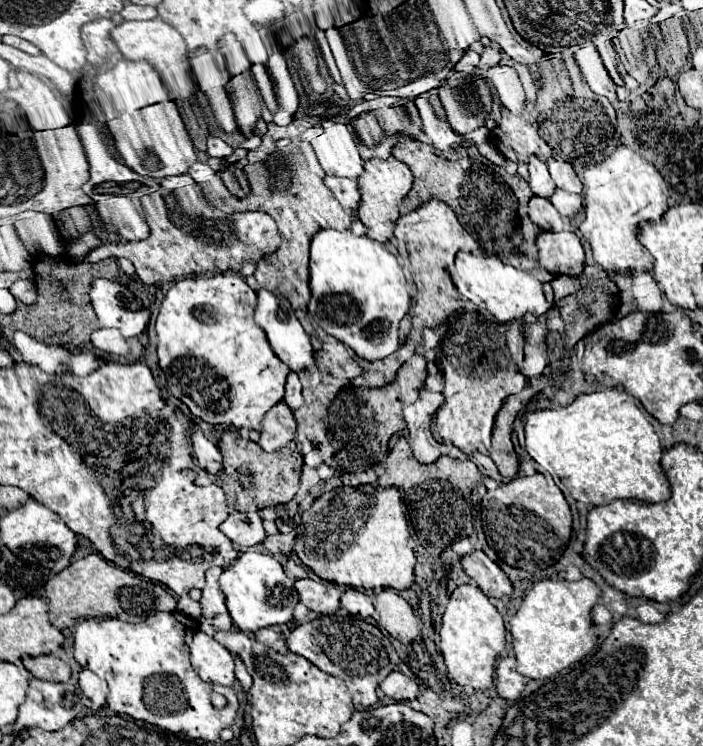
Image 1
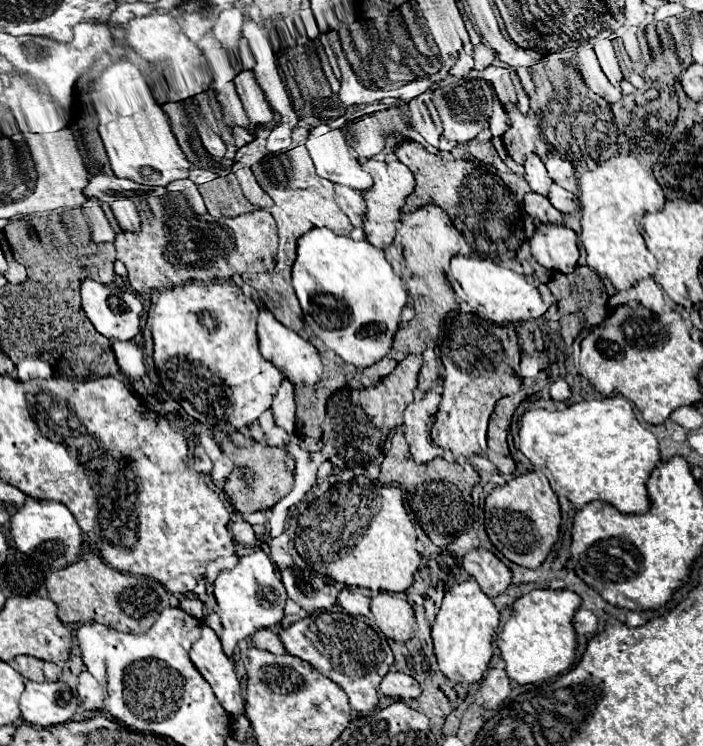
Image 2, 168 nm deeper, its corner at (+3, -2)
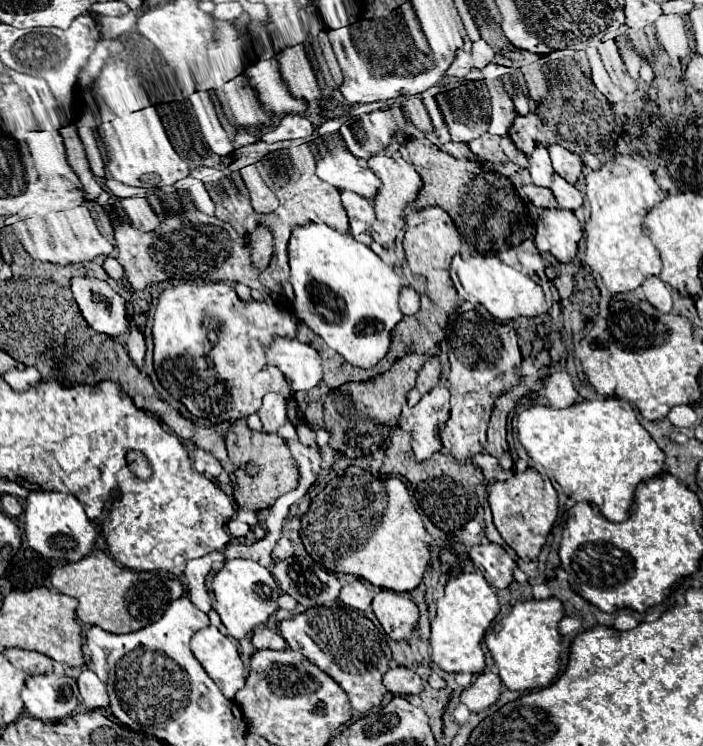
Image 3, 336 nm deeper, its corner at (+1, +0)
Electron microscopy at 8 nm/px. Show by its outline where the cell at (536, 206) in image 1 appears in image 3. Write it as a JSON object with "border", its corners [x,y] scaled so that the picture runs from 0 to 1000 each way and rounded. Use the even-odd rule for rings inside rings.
{"border":[[[747,248],[744,256],[764,280],[792,280],[792,269],[781,253],[764,248]]]}

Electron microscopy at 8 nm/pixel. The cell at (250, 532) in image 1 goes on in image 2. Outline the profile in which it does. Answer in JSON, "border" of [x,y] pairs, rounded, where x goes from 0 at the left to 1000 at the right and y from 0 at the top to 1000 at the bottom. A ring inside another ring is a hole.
{"border":[[[340,693],[340,696],[334,696],[329,701],[329,709],[331,709],[331,720],[334,720],[334,725],[340,731],[363,731],[366,720],[363,720],[363,714],[360,714],[360,709],[357,709],[357,704],[351,698],[346,698]]]}

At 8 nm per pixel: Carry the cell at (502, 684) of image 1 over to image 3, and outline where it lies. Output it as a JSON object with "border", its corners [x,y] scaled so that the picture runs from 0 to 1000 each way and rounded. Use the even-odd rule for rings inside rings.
{"border":[[[698,899],[684,902],[676,916],[656,929],[656,942],[661,942],[670,953],[690,953],[707,942],[707,937],[713,934],[713,921],[716,916],[710,905]]]}

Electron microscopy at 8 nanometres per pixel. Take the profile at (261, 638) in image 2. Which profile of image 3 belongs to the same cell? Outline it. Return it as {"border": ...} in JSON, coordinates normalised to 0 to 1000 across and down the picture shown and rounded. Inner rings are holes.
{"border":[[[383,840],[363,843],[363,849],[357,854],[357,862],[366,870],[405,870],[408,867],[405,857],[397,849],[391,849],[388,843],[383,843]]]}

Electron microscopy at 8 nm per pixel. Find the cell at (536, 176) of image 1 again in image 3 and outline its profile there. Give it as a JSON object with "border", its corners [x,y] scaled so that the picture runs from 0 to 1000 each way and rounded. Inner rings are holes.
{"border":[[[764,194],[761,202],[752,208],[752,232],[758,237],[758,245],[767,251],[784,251],[787,245],[787,224],[784,224],[784,213],[775,197]]]}

